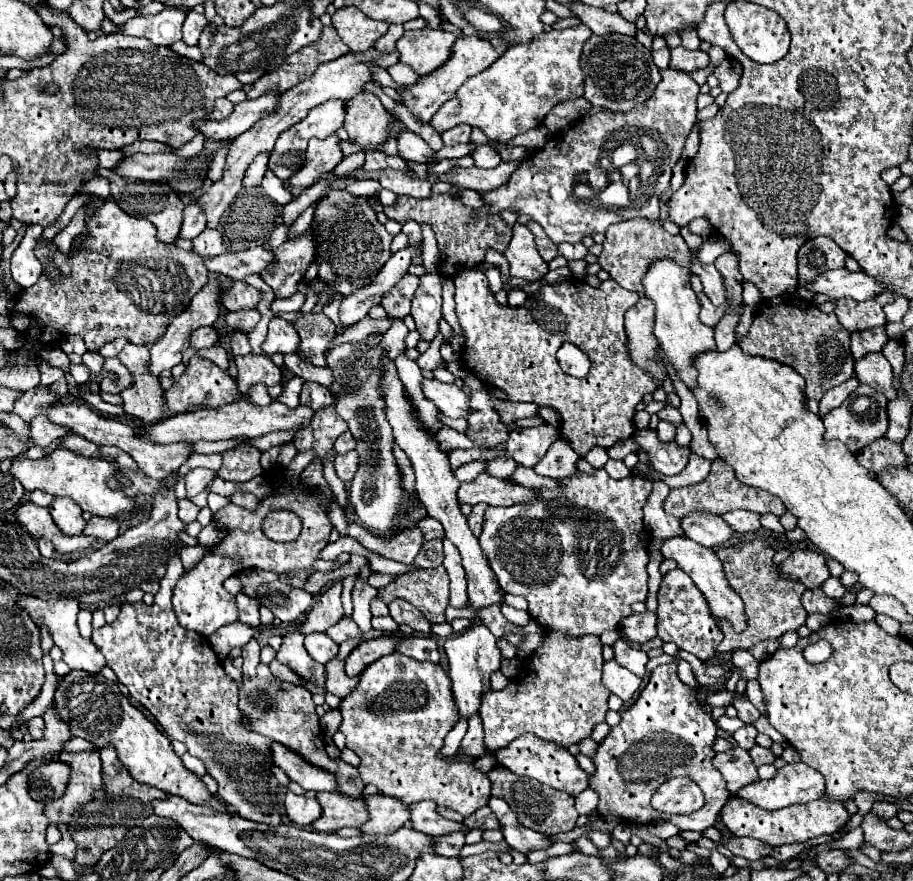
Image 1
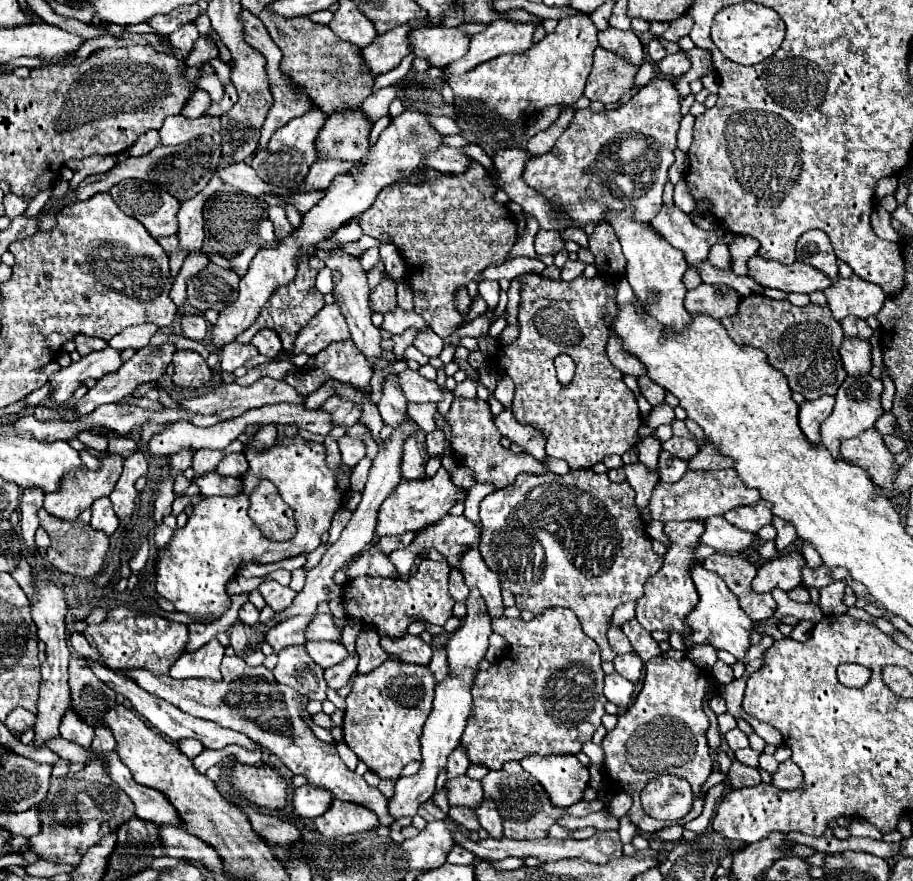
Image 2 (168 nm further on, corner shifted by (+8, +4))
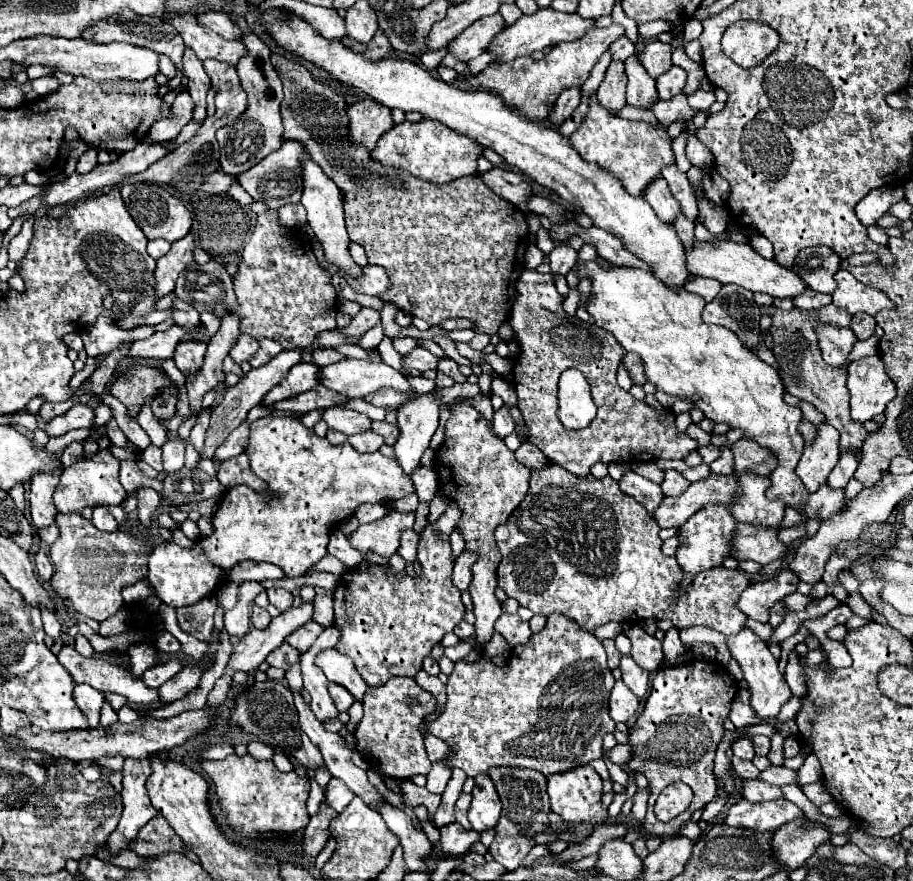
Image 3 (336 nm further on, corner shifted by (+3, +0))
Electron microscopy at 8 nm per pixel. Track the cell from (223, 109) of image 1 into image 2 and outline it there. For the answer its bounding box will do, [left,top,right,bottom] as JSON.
[182,90,212,118]

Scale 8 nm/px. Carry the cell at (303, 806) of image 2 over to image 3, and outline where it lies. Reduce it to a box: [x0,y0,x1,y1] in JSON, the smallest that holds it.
[323,778,355,812]

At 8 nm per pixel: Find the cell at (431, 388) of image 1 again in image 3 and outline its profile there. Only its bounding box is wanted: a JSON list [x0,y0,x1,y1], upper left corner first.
[321,358,415,398]

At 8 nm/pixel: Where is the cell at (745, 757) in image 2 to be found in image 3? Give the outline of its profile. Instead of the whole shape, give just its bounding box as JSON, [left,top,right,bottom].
[731,756,759,778]

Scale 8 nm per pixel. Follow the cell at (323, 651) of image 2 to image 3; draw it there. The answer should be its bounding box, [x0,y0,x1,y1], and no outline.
[315,648,367,700]

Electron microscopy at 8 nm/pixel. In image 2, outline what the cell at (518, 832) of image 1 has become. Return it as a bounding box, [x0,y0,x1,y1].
[476,798,502,838]

